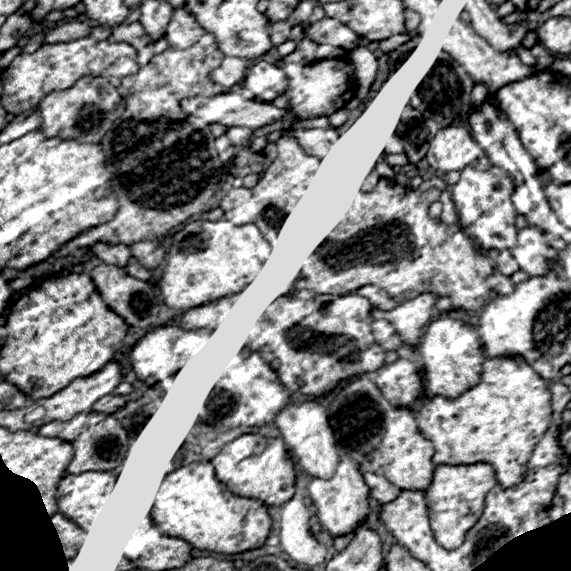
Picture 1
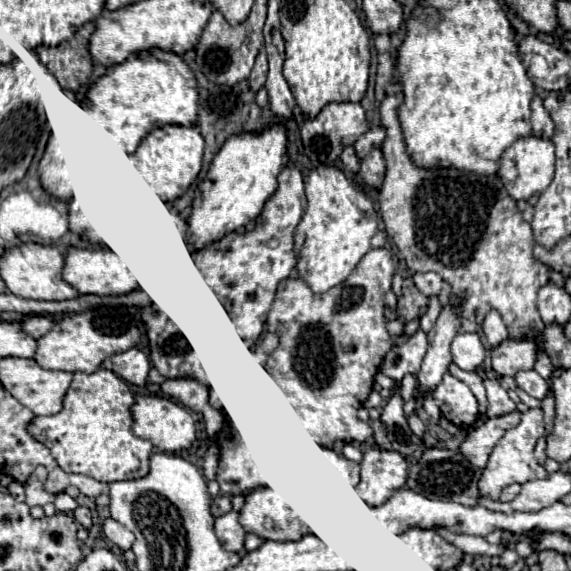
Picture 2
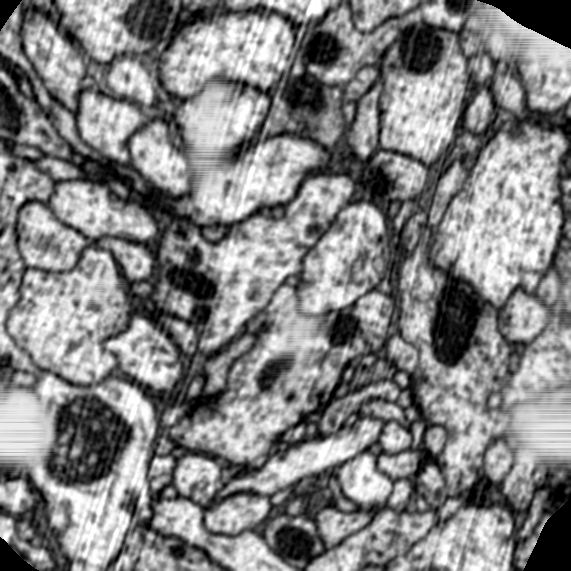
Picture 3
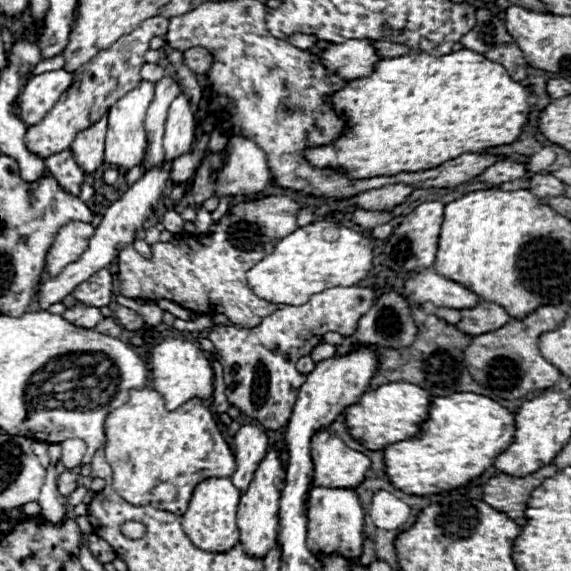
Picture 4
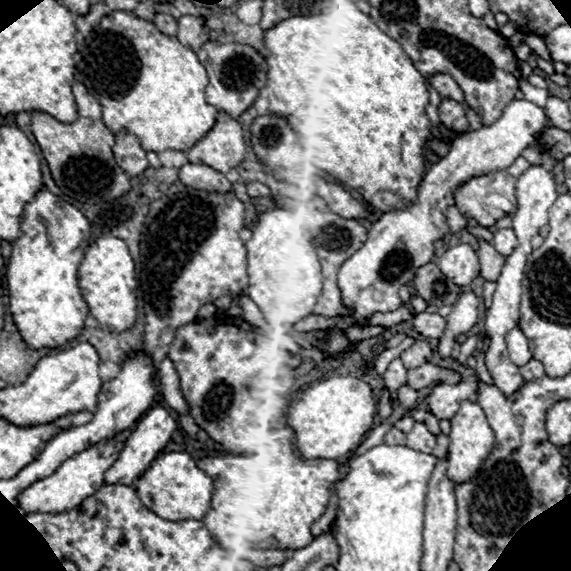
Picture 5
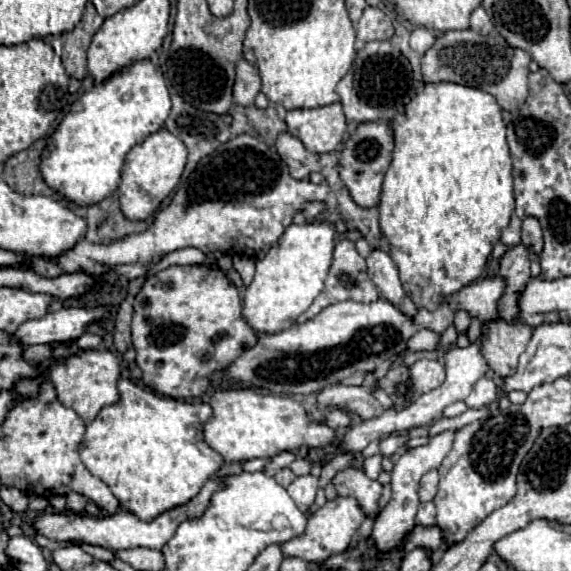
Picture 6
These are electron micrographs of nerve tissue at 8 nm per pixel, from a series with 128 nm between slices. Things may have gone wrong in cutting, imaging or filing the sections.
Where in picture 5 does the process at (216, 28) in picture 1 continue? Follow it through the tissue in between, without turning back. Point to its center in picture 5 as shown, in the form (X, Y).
(432, 326)

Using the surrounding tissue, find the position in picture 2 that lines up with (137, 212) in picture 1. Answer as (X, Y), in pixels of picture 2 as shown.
(406, 174)

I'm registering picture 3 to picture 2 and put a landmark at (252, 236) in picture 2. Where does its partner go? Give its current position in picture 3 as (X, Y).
(276, 228)

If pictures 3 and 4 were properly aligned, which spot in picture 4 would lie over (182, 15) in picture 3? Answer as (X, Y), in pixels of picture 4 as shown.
(468, 495)

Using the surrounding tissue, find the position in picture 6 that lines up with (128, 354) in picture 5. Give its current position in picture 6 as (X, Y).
(123, 243)

